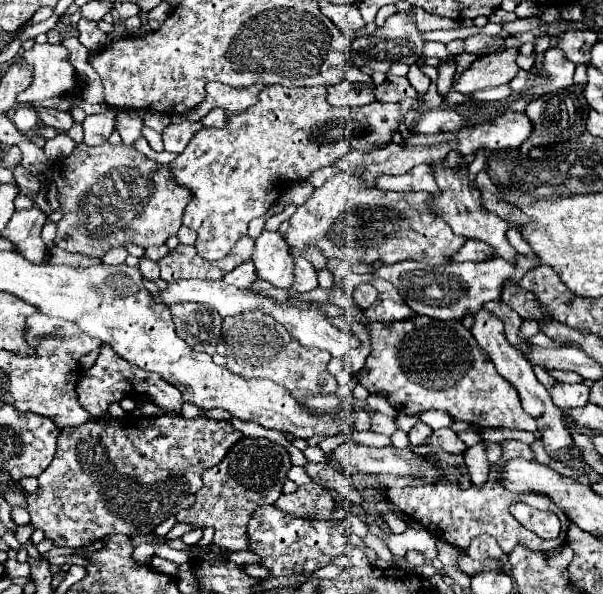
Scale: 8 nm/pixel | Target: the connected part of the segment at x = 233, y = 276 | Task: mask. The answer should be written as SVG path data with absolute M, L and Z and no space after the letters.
M246 261L238 269L234 269L234 271L230 271L230 273L224 275L226 283L236 285L240 289L248 289L254 279L256 279L256 271L254 271L254 263L252 261Z

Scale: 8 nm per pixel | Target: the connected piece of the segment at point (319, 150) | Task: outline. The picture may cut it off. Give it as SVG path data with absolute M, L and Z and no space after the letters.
M268 85L260 91L260 97L258 97L258 103L238 115L230 115L228 117L228 125L222 127L222 129L202 129L200 133L194 135L194 139L188 143L188 147L184 149L182 155L178 155L174 161L172 161L172 173L176 177L176 181L184 187L188 187L192 193L194 193L194 199L186 205L184 209L184 219L182 223L190 229L194 229L198 233L198 241L196 241L196 249L198 249L198 255L202 255L204 259L208 261L216 261L216 259L222 259L228 255L230 247L242 237L246 235L248 231L248 223L254 219L254 217L260 217L260 215L266 215L266 211L270 209L270 205L276 203L276 199L280 197L280 193L296 183L296 181L304 181L310 173L314 173L316 169L320 167L328 167L332 165L336 159L344 157L350 149L358 149L358 151L372 151L376 147L382 147L386 143L392 141L392 135L398 131L398 121L400 121L400 105L398 103L370 103L370 105L364 105L364 107L354 107L354 109L348 109L348 107L332 107L326 103L326 87L300 87L300 89L286 89L282 85Z

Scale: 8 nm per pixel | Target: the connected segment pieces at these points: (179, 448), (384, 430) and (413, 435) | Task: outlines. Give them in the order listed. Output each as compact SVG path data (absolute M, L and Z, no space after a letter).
M104 415L104 417L98 417L98 419L90 417L86 423L82 423L78 427L66 427L66 429L60 431L54 459L46 467L46 471L38 477L36 495L26 495L30 521L36 529L42 529L46 539L50 539L56 547L80 547L80 545L88 545L88 543L92 543L96 539L102 539L106 535L112 535L112 533L122 533L122 535L128 535L128 537L152 533L156 525L160 525L162 521L166 521L172 515L178 515L178 511L182 511L182 509L186 509L194 503L194 495L202 487L202 473L206 469L214 467L218 461L222 461L226 457L226 453L230 451L230 447L234 447L234 443L238 443L238 439L242 439L242 437L244 435L240 431L236 431L230 421L218 421L218 419L210 419L210 417L204 417L204 415L194 417L194 419L174 417L174 415L160 415L160 417L134 417L134 415L128 415L124 419L114 419L110 415Z
M372 413L372 427L374 433L382 433L382 435L392 435L398 427L396 427L396 417L388 417L382 413Z
M418 421L418 423L412 427L412 431L410 431L408 437L410 437L410 443L412 443L414 447L418 447L418 445L424 445L430 435L432 435L432 429L430 429L426 423Z

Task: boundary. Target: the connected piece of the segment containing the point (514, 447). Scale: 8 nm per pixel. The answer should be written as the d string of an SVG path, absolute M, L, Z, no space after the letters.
M504 441L504 443L502 443L502 447L504 447L504 461L514 459L514 457L534 459L532 449L530 449L526 443L522 443L522 441Z

